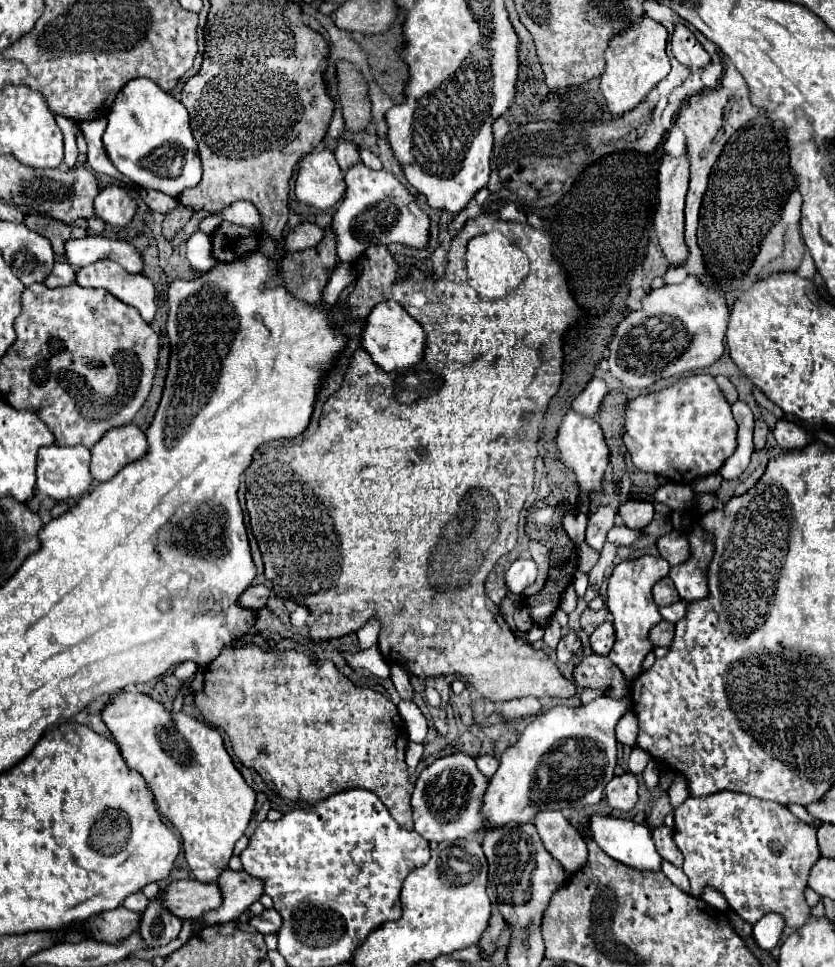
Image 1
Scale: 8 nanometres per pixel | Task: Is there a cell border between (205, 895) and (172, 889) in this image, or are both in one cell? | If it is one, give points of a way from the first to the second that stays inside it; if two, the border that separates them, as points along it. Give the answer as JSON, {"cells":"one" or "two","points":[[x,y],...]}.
{"cells":"one","points":[[180,895]]}

